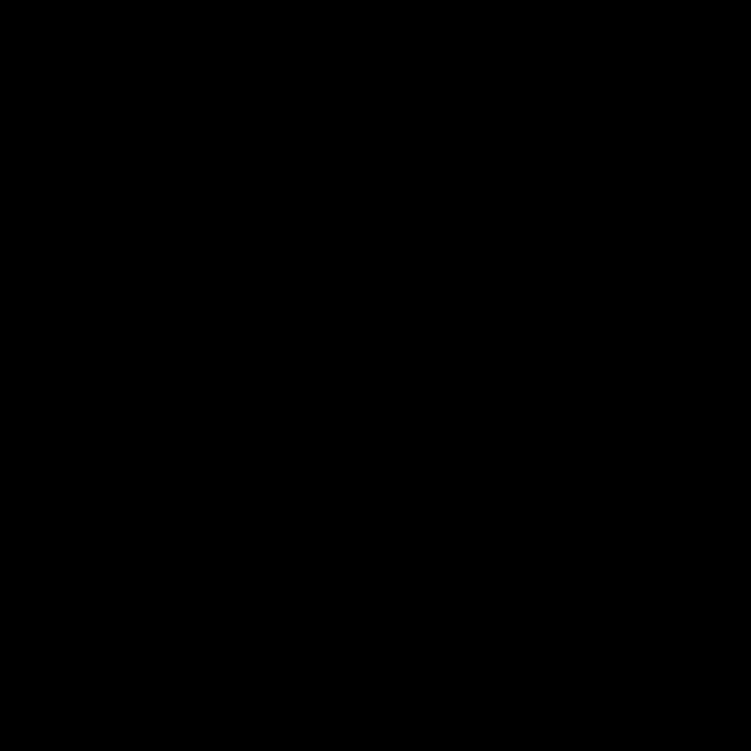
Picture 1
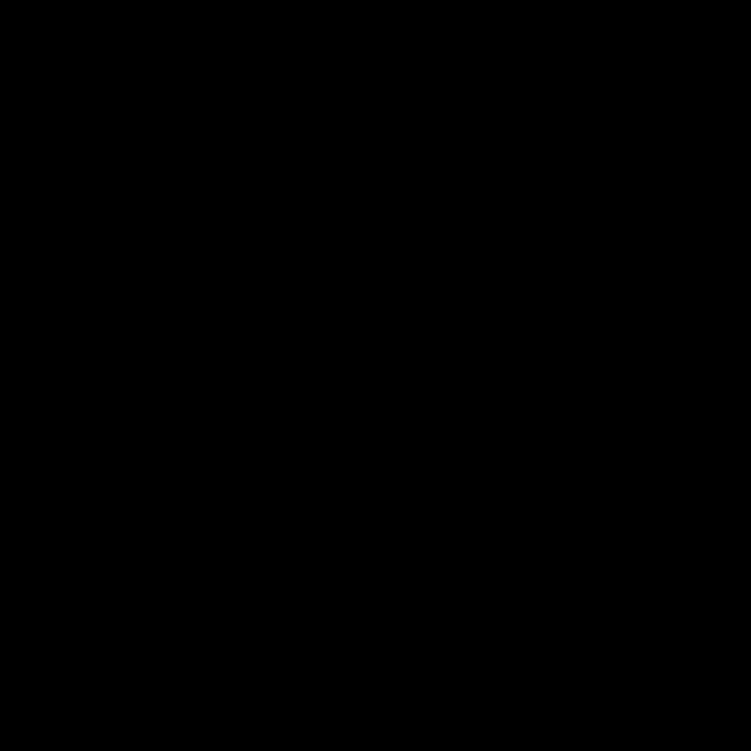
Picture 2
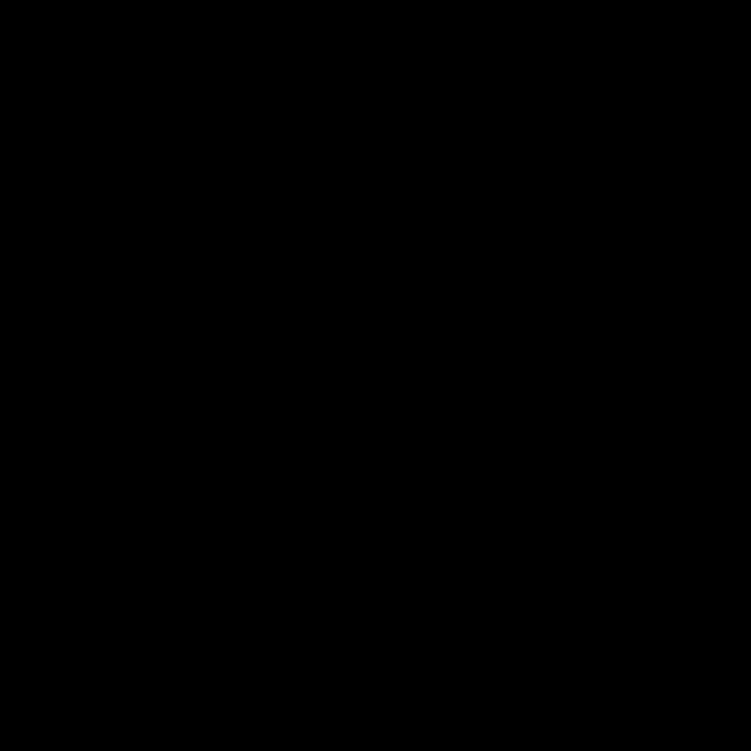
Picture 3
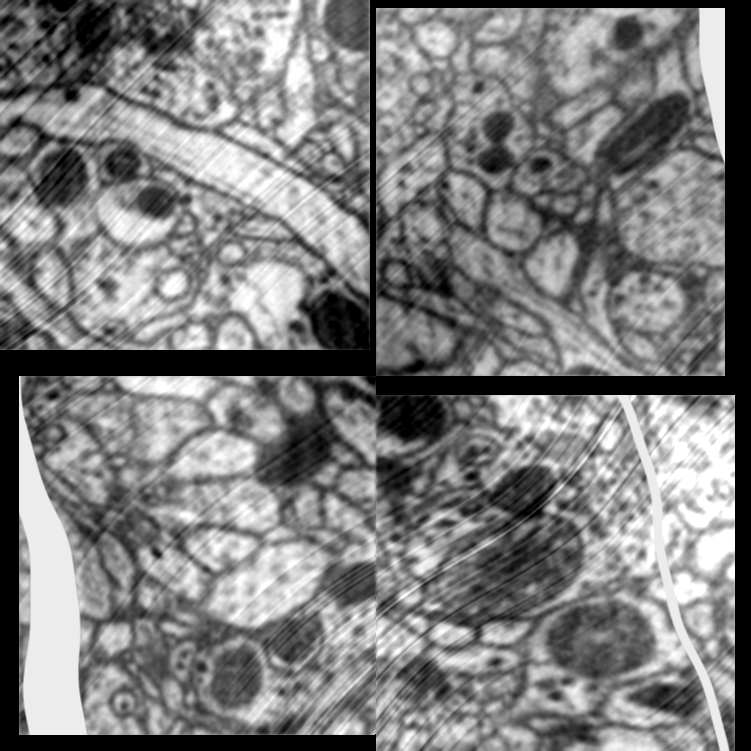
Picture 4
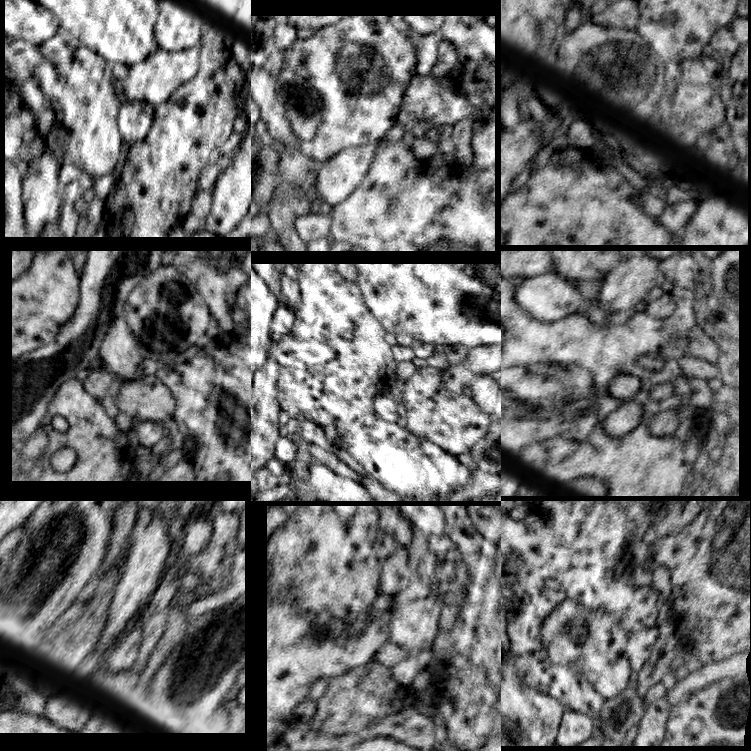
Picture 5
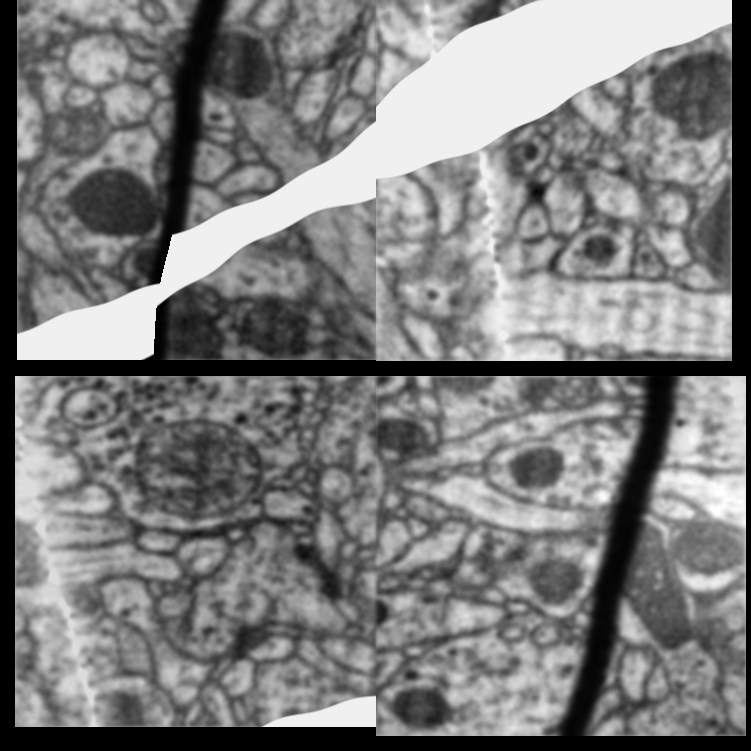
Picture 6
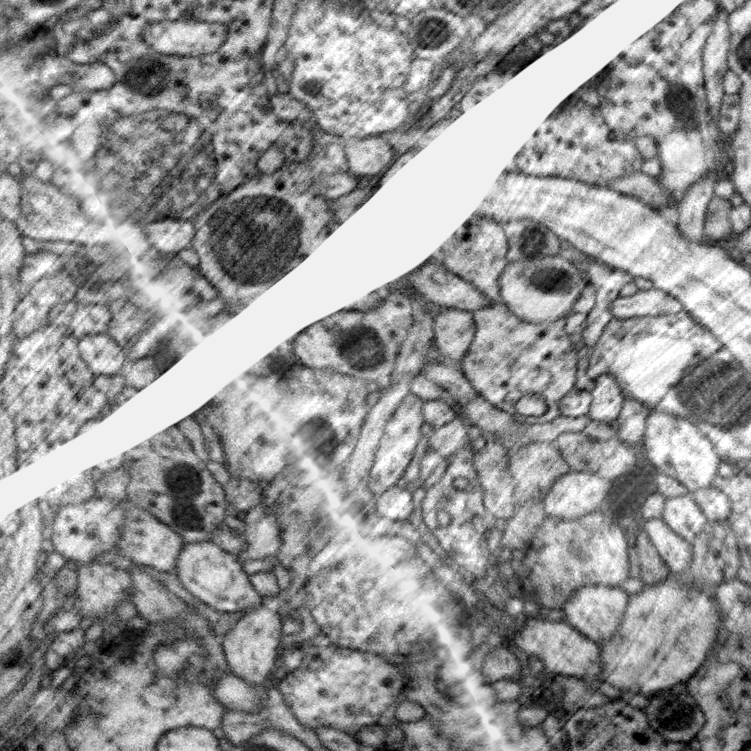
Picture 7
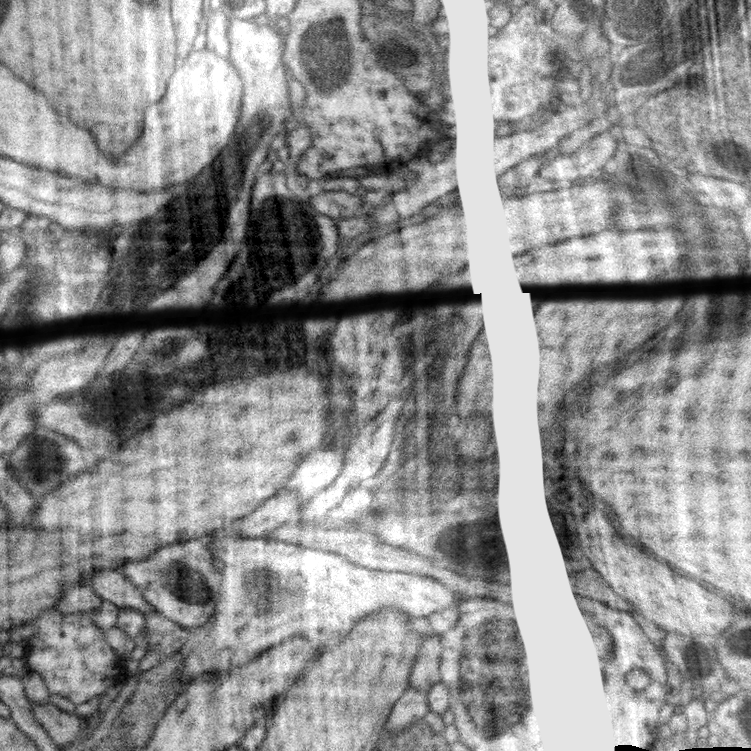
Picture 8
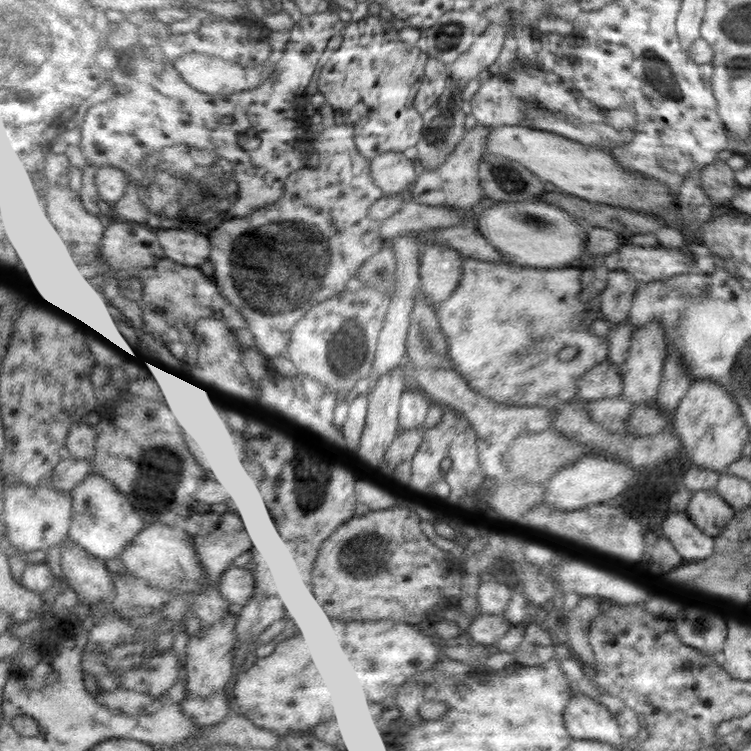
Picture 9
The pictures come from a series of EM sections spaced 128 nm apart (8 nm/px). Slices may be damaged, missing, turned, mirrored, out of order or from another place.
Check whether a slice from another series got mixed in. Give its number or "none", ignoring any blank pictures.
8

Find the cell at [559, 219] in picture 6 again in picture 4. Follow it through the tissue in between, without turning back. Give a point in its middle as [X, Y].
[466, 197]

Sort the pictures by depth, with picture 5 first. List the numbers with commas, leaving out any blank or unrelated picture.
5, 9, 7, 4, 6

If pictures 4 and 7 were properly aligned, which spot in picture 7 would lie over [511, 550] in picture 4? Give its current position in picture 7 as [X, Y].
[151, 142]

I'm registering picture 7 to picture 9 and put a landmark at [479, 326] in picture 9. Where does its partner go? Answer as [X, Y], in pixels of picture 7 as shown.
[490, 363]

